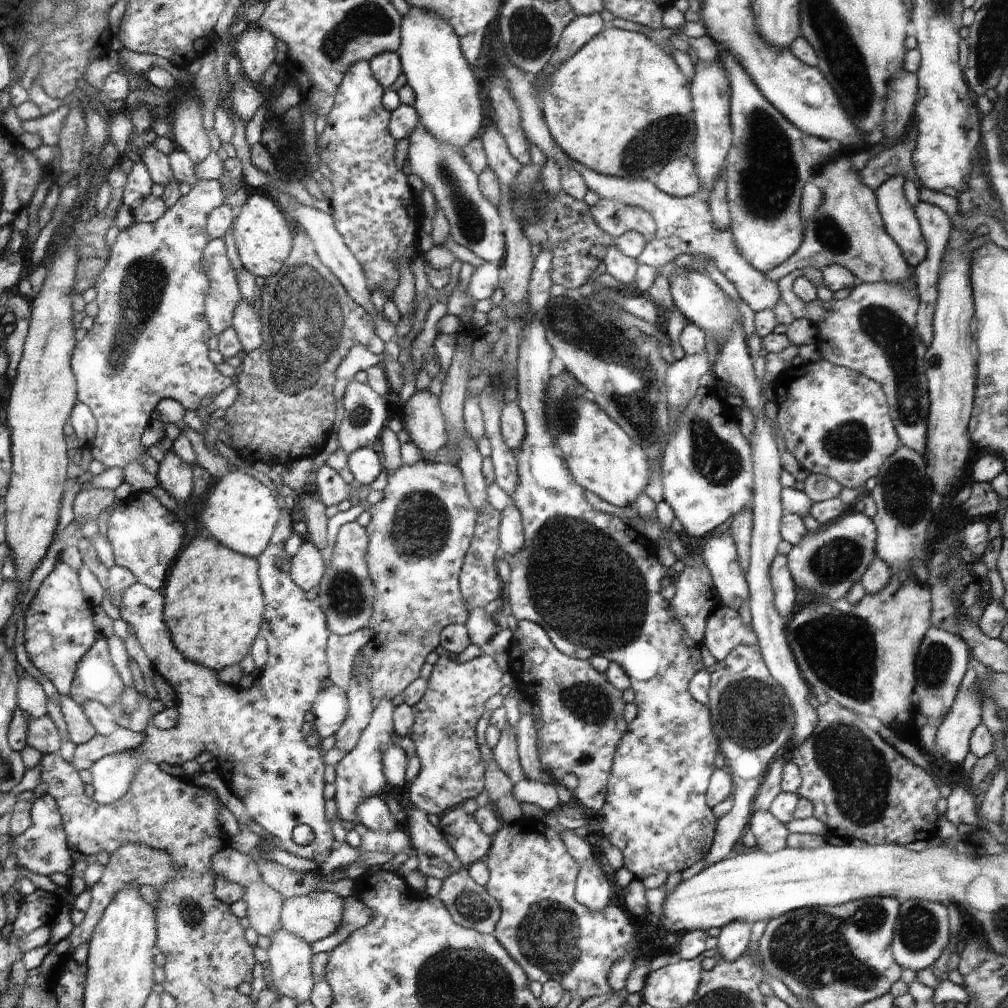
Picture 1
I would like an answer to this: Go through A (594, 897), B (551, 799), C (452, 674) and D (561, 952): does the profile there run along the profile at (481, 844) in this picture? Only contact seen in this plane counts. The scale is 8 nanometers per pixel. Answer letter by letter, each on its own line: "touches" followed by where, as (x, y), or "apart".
A: apart
B: apart
C: touches (450, 808)
D: touches (489, 847)

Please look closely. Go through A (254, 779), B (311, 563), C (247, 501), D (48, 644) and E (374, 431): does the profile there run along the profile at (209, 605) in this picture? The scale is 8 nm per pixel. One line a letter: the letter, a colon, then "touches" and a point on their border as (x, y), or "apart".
A: touches (174, 642)
B: apart
C: touches (231, 548)
D: apart
E: apart

